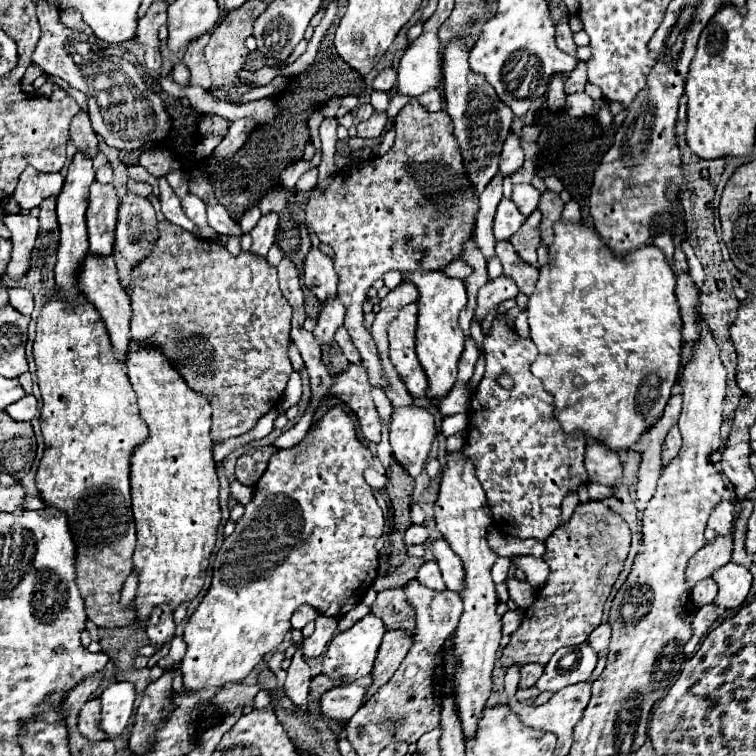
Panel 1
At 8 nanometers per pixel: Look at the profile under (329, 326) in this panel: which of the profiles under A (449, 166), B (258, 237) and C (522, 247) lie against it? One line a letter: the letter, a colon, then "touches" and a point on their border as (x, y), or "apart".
A: touches (344, 307)
B: apart
C: apart

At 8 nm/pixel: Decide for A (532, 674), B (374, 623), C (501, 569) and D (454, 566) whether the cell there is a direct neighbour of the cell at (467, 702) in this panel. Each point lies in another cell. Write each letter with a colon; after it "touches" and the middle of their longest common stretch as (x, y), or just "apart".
A: apart
B: apart
C: touches (491, 569)
D: touches (460, 561)

